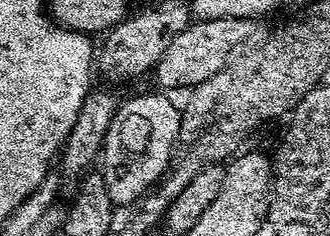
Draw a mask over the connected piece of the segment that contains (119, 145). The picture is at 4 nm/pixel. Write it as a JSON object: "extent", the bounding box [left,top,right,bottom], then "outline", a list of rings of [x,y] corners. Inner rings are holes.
{"extent":[101,95,181,206],"outline":[[[159,95],[137,96],[124,104],[122,101],[116,107],[114,120],[103,138],[101,173],[105,189],[115,206],[129,205],[138,200],[168,171],[172,163],[171,151],[175,148],[175,139],[179,140],[181,136],[180,109],[174,99]]]}

